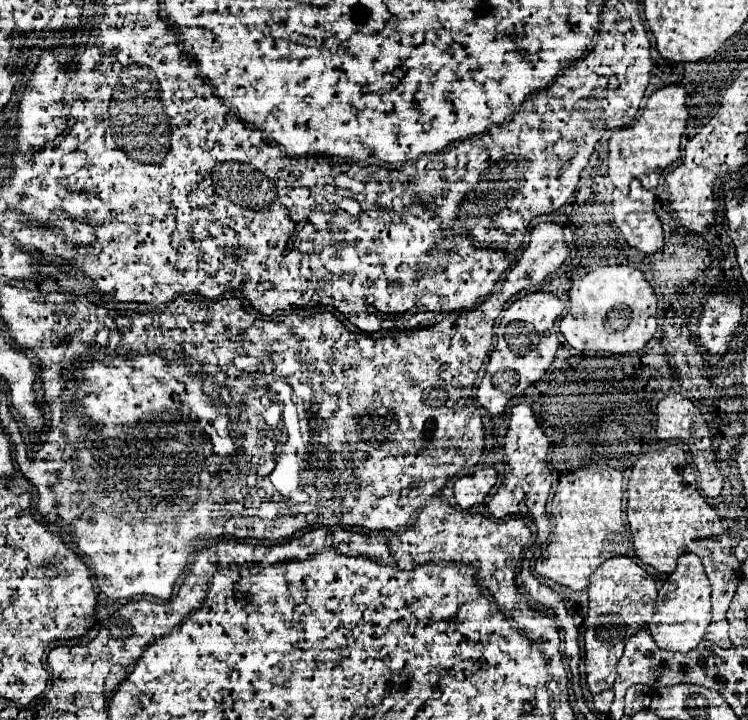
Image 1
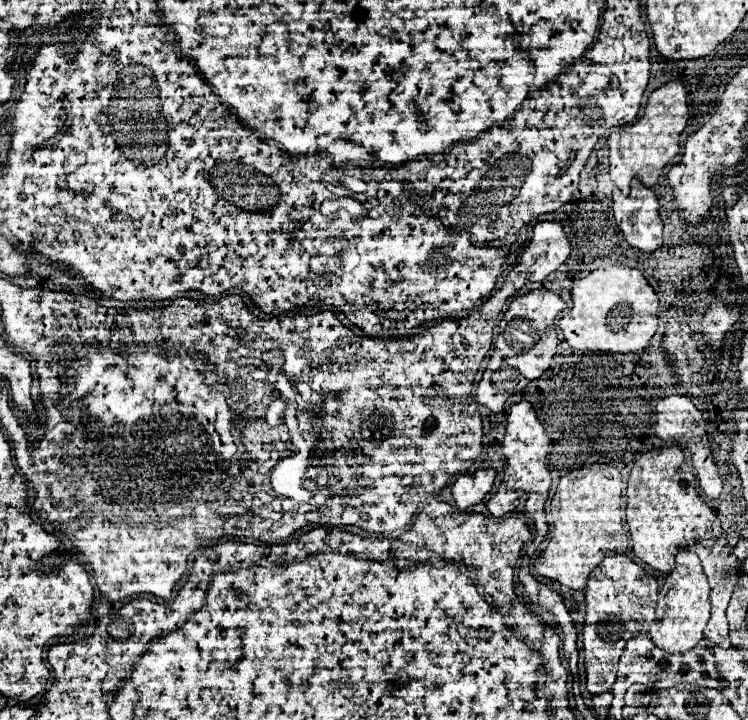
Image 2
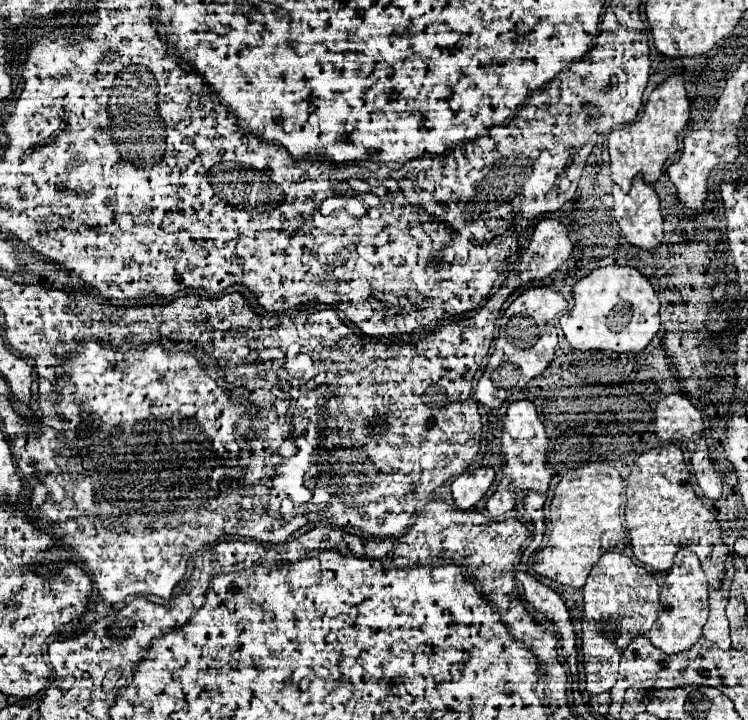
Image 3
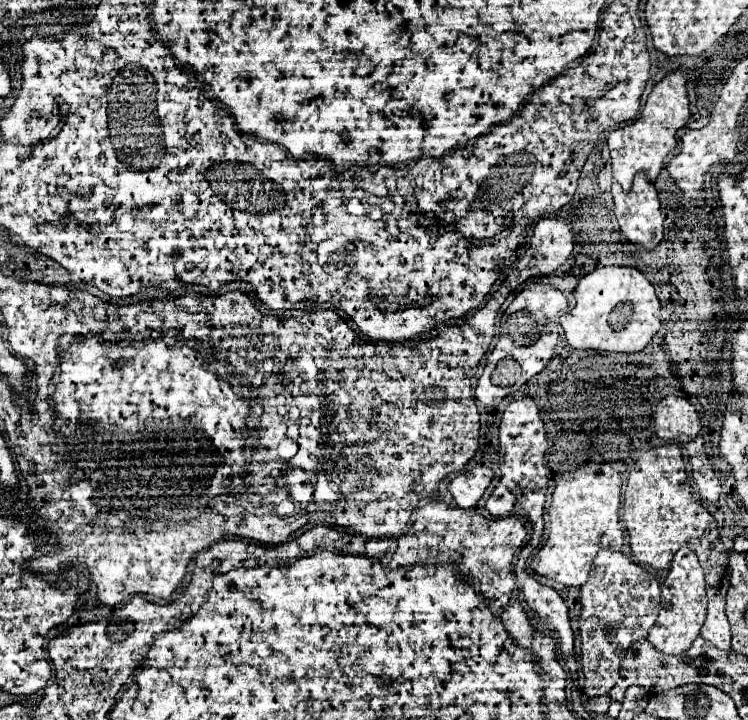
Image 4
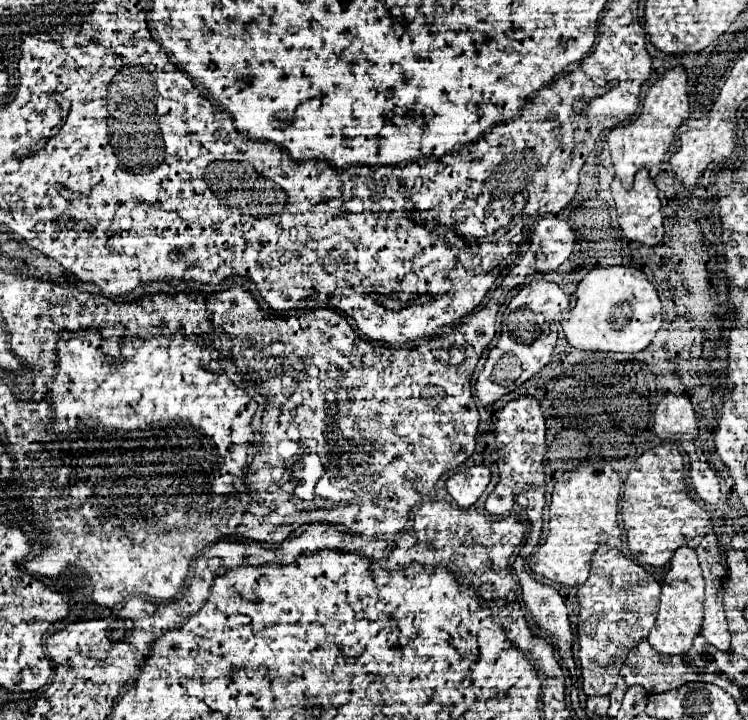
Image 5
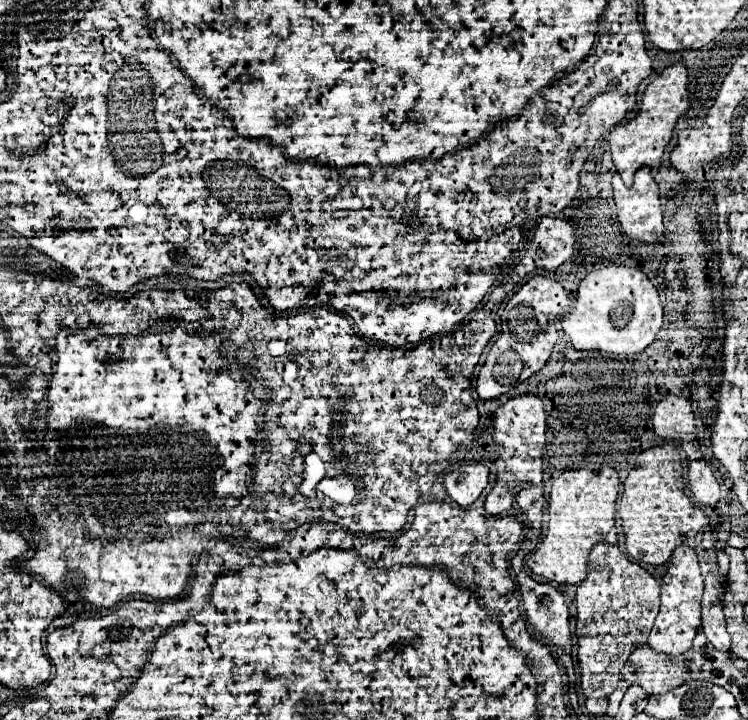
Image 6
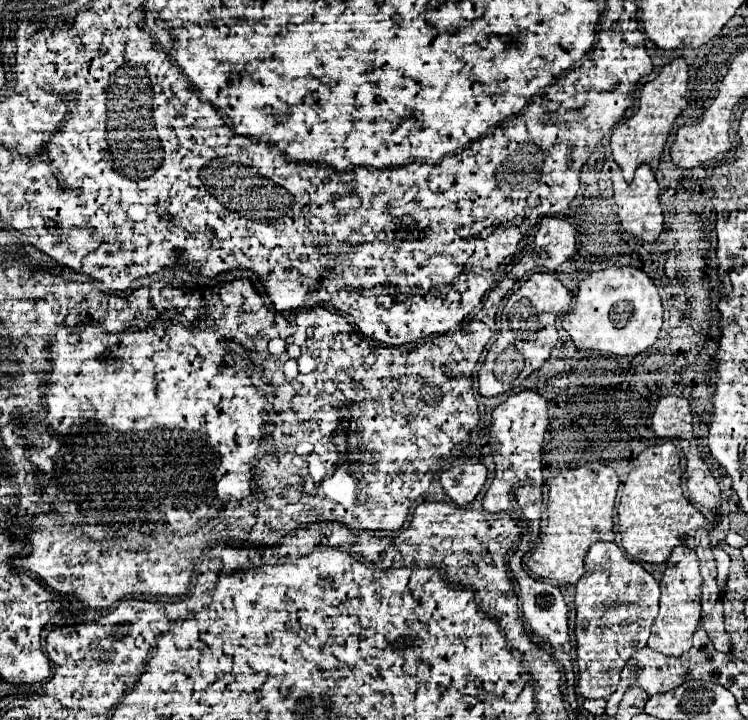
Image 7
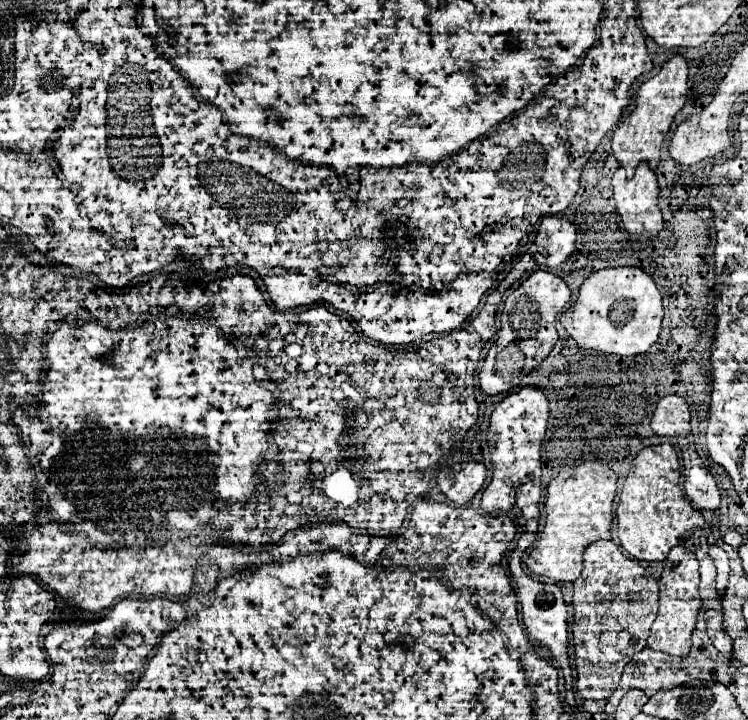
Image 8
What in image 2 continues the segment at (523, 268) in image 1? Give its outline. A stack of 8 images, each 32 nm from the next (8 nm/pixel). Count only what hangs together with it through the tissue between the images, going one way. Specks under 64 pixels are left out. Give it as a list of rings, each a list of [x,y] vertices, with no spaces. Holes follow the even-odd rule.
[[[538,222],[532,230],[532,238],[528,248],[514,270],[506,276],[504,284],[514,286],[512,294],[522,288],[522,284],[542,282],[548,274],[552,274],[566,258],[570,256],[570,242],[564,234],[560,222]]]

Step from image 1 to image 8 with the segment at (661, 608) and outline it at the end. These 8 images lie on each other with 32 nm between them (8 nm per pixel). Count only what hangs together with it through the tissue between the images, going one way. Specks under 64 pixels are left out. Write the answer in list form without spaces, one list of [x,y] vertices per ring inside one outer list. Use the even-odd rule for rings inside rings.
[[[684,546],[672,548],[666,558],[666,566],[660,578],[660,610],[650,630],[648,648],[664,652],[664,654],[672,654],[672,656],[688,654],[690,644],[692,644],[690,636],[696,626],[698,610],[702,606],[702,600],[698,594],[698,582],[700,582],[700,574],[698,574],[696,554]]]

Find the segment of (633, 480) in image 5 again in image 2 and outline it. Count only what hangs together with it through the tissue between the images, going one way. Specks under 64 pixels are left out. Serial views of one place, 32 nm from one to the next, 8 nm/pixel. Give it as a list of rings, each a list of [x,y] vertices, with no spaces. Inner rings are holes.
[[[680,446],[656,448],[638,458],[638,462],[632,468],[630,480],[628,480],[626,522],[630,526],[630,536],[634,542],[634,556],[664,574],[668,574],[672,570],[676,554],[680,550],[692,550],[692,544],[704,544],[704,548],[708,548],[708,556],[716,556],[716,552],[720,552],[720,548],[724,548],[724,544],[728,544],[718,516],[698,494],[696,476],[692,472],[692,468],[686,464],[684,452]]]

